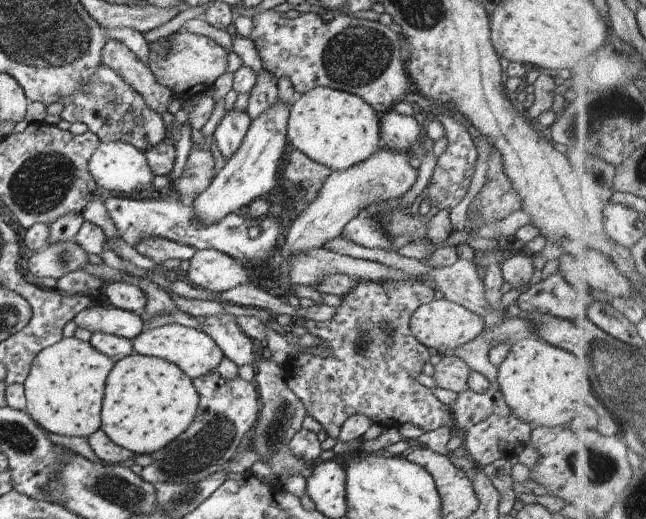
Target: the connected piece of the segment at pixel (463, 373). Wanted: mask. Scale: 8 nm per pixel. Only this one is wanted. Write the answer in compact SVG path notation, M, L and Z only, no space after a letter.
M443 354L442 360L435 367L434 382L439 388L460 394L469 389L468 380L471 369L464 360Z

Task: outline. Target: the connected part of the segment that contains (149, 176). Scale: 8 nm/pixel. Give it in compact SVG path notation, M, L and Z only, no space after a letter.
M123 141L101 143L89 159L89 172L98 187L122 194L145 190L155 176L143 152Z

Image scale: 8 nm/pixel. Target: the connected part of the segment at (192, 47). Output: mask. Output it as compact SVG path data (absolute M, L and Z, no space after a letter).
M180 30L164 40L157 40L150 46L149 70L161 86L167 87L173 95L184 94L190 88L210 89L214 82L226 73L229 52L206 36Z

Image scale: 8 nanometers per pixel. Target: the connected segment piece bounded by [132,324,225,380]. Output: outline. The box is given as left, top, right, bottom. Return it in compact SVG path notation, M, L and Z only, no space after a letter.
M166 324L160 328L141 331L133 340L133 351L148 357L157 357L178 366L190 379L210 373L217 369L225 358L218 344L203 331L186 328L180 324Z

